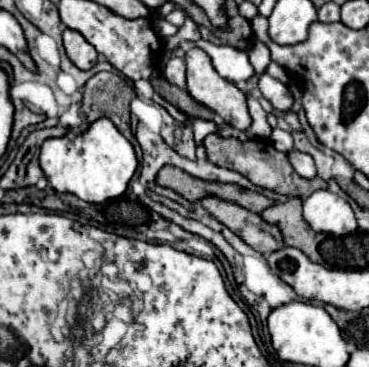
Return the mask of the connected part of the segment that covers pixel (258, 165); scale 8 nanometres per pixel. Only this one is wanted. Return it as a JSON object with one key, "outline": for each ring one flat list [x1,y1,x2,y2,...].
{"outline":[[209,134,205,136,203,140,205,148,207,148,207,156,213,164,217,166,223,166,223,168,231,168,239,174,243,174,245,178,249,178,253,184,261,186,261,188,267,188,267,190,275,190,279,194,291,194,291,196,301,196,301,198,307,198,309,194,313,194,315,190,319,188,327,188,327,182,319,176,307,180,307,178,301,178,293,166,289,164,287,160,287,154,283,152,277,152,267,140,253,140,253,142,241,142,239,138,223,138,219,134]]}

